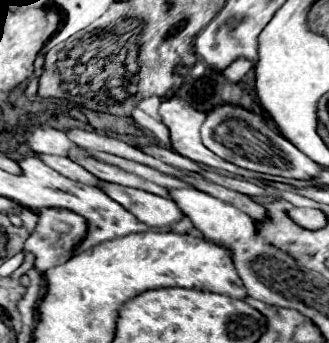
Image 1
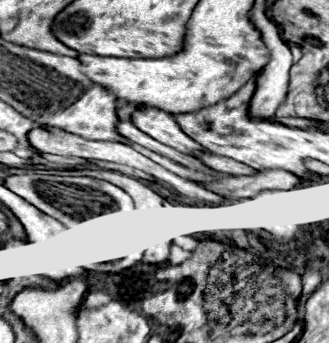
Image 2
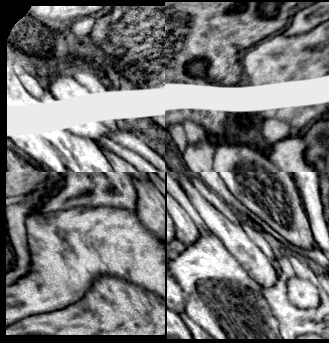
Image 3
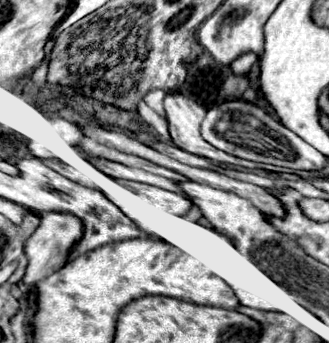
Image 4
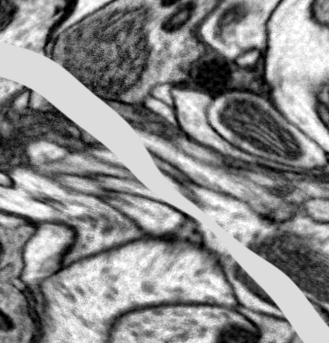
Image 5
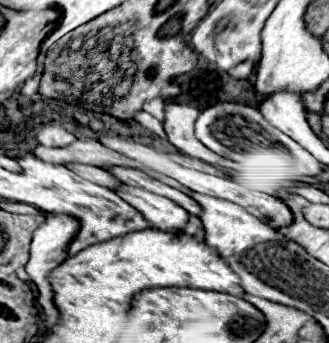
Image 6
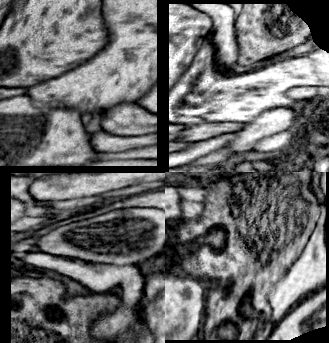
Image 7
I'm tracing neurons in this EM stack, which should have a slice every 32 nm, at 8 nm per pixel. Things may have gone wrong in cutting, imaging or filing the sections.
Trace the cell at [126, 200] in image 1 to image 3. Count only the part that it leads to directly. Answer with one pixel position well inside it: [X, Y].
[156, 214]

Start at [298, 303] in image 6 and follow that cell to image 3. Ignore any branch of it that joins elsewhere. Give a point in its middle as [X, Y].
[223, 299]

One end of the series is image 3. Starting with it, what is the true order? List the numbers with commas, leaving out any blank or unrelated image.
3, 7, 2, 6, 5, 4, 1

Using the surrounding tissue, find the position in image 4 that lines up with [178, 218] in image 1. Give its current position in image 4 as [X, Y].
[184, 209]

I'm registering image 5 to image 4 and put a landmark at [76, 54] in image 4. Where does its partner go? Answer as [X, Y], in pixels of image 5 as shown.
[75, 56]

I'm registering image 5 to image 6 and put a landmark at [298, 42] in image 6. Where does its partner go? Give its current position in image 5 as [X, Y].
[305, 31]

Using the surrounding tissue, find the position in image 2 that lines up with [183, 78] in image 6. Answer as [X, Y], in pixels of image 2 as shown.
[155, 288]

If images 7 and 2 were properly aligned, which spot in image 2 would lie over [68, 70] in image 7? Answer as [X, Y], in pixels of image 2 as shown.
[127, 58]

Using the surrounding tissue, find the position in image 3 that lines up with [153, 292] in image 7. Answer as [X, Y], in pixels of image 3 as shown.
[285, 129]

